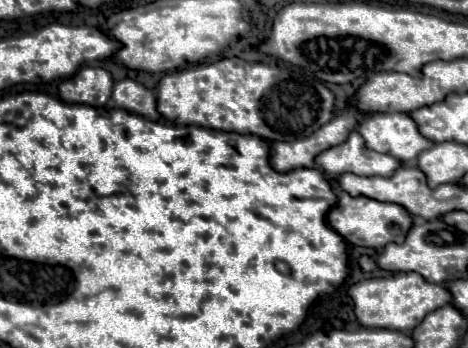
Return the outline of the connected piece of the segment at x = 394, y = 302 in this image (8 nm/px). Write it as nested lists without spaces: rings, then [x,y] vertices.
[[[400,273],[392,277],[364,279],[348,289],[348,297],[354,301],[354,315],[360,325],[392,331],[414,329],[430,311],[448,305],[452,299],[442,285],[428,283],[418,273]]]

